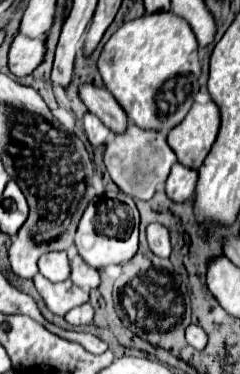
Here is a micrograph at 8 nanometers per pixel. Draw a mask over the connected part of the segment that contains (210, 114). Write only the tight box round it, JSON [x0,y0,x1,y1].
[167,102,219,170]

